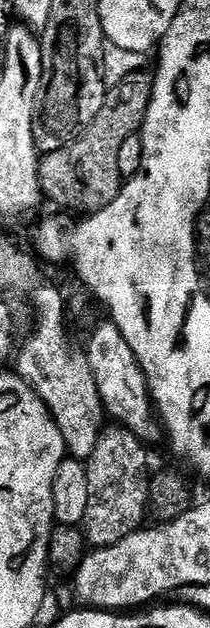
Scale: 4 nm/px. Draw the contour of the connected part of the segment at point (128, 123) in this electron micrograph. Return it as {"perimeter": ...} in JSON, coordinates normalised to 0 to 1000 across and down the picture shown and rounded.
{"perimeter":[[[695,110],[543,132],[490,159],[481,178],[462,178],[452,189],[333,228],[329,236],[257,239],[248,245],[190,250],[190,304],[219,314],[229,309],[281,328],[381,334],[395,344],[443,342],[538,325],[595,288],[557,268],[557,247],[614,217],[676,209],[733,132],[733,123]]]}

